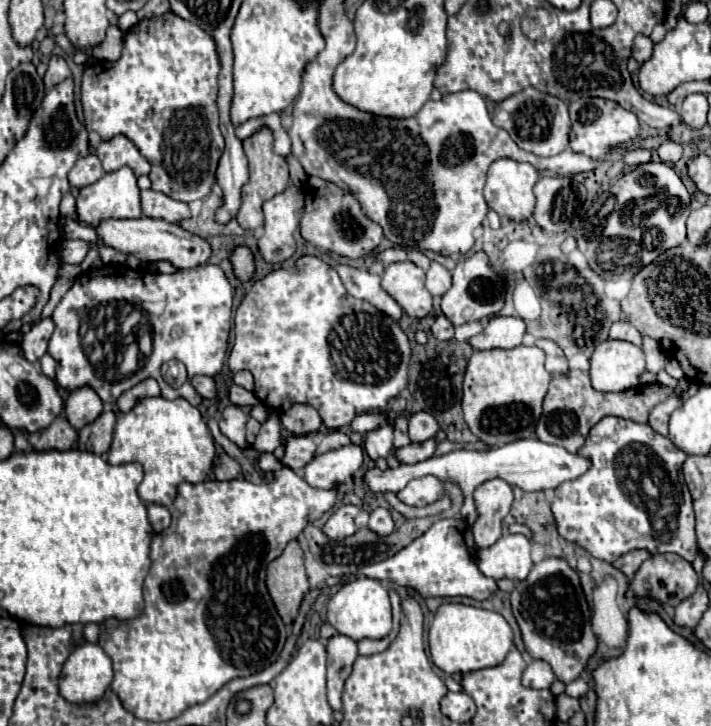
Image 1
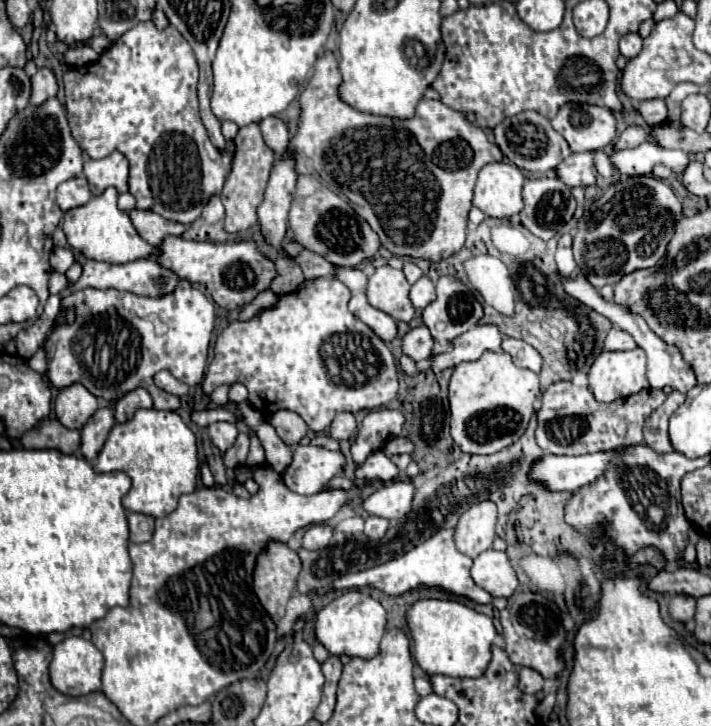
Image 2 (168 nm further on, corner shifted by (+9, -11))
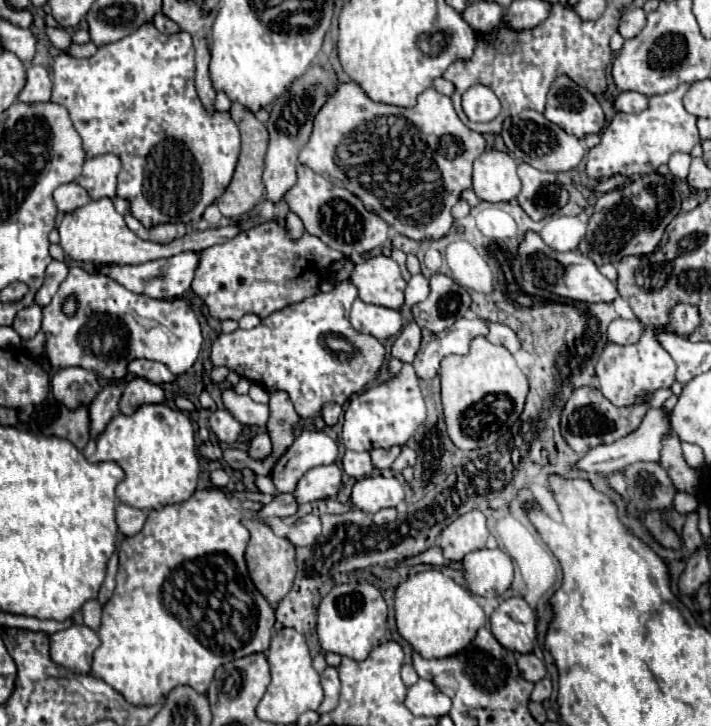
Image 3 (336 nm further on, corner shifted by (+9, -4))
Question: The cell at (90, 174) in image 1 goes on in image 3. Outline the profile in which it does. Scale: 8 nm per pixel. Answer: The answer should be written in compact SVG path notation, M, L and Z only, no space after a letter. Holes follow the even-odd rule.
M71 182L71 184L59 186L53 192L53 200L57 204L57 210L61 214L67 214L67 212L73 212L73 210L85 206L89 202L89 196L87 196L87 192L79 184Z

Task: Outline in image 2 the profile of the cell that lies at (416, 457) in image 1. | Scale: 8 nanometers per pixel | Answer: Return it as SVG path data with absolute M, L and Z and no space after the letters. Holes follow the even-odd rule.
M375 451L367 457L367 461L363 465L357 467L355 471L357 479L381 479L381 481L395 481L401 471L397 469L397 465L383 453L383 451Z

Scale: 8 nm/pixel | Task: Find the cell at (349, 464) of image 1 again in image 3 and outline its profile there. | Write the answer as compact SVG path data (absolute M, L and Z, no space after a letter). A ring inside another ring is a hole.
M307 430L295 438L283 458L275 464L275 476L271 470L271 478L279 492L293 492L299 476L309 468L333 464L337 458L337 442L329 438L325 432Z

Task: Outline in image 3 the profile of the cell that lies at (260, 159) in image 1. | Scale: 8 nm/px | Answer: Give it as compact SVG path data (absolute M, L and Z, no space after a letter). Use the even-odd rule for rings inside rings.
M233 102L231 108L231 118L237 122L239 130L241 130L241 154L239 154L239 162L237 162L237 168L235 168L235 174L233 174L233 180L231 184L227 186L225 194L217 200L217 206L221 210L223 216L227 218L237 218L249 210L255 208L255 204L263 198L265 194L265 186L261 182L261 174L263 174L263 158L265 158L265 152L267 152L267 128L265 124L261 124L251 110L247 110L243 104L239 102Z

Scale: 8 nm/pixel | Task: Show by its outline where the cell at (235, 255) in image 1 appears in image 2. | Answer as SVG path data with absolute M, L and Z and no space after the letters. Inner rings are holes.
M167 235L159 245L159 255L151 257L161 267L173 271L177 277L191 283L205 283L213 301L225 309L235 309L243 303L249 303L257 293L269 289L271 279L275 277L275 265L265 255L261 255L253 241L239 243L197 243L185 241L183 237Z

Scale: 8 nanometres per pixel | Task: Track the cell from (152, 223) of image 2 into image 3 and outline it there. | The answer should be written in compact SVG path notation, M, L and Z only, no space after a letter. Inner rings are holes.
M125 214L125 224L139 238L149 240L149 242L157 242L157 244L169 244L175 238L185 236L183 224L161 224L161 226L155 226L155 228L143 228L143 224L139 224L139 220L135 220L131 214Z

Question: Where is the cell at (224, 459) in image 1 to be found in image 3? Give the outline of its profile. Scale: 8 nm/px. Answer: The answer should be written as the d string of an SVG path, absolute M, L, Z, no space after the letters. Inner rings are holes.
M207 441L206 443L202 443L198 447L198 451L203 458L210 461L220 460L222 456L222 450L219 447L219 445L214 444L210 441ZM203 444L206 444L206 445L203 445Z

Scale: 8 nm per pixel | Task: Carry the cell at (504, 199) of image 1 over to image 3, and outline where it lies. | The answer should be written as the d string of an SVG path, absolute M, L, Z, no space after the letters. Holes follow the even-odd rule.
M501 150L483 152L473 164L473 190L481 200L507 202L519 194L517 162Z

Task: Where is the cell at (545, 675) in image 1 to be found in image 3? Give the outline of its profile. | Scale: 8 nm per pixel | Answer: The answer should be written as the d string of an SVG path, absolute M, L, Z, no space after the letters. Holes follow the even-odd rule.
M529 652L529 654L519 654L519 656L517 656L517 666L519 666L519 670L521 670L521 676L523 676L525 680L529 680L529 682L539 682L539 680L545 678L545 674L547 674L543 662L541 662L533 652Z

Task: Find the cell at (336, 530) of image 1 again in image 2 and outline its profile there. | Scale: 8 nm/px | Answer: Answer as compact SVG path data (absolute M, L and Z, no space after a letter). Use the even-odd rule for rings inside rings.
M321 523L321 525L313 525L307 529L305 537L303 537L303 547L305 549L323 549L329 545L333 537L333 527L329 527L327 523Z

